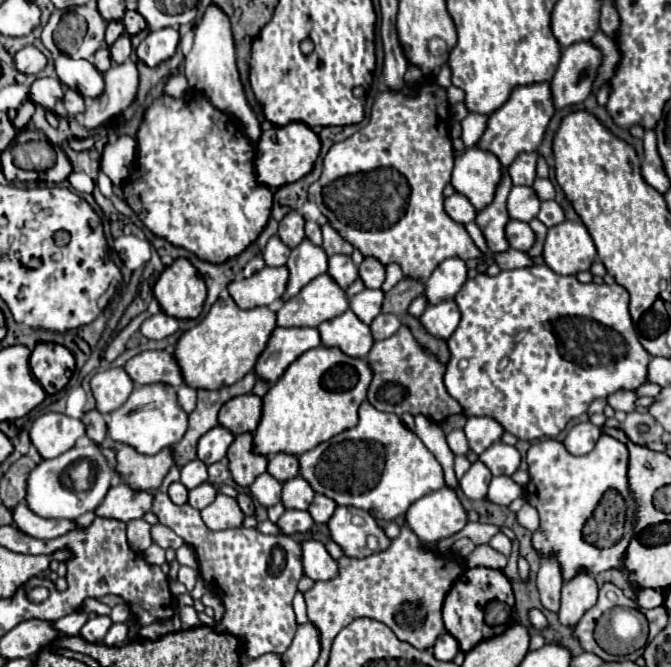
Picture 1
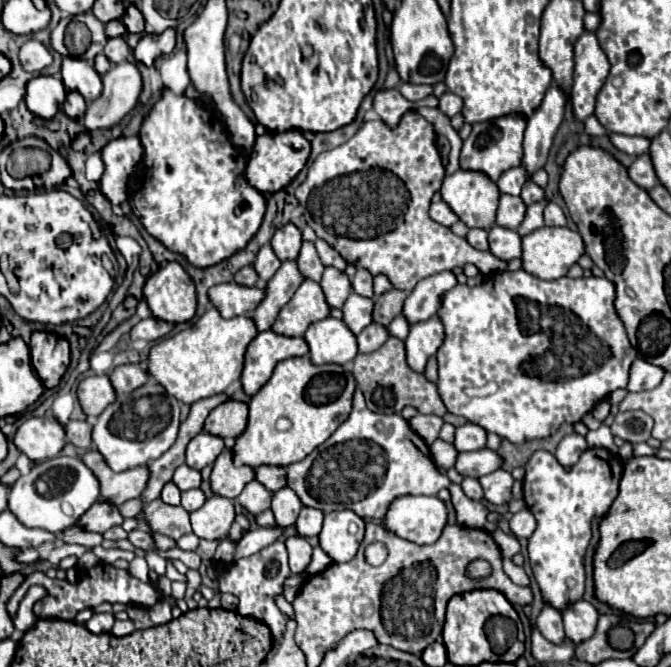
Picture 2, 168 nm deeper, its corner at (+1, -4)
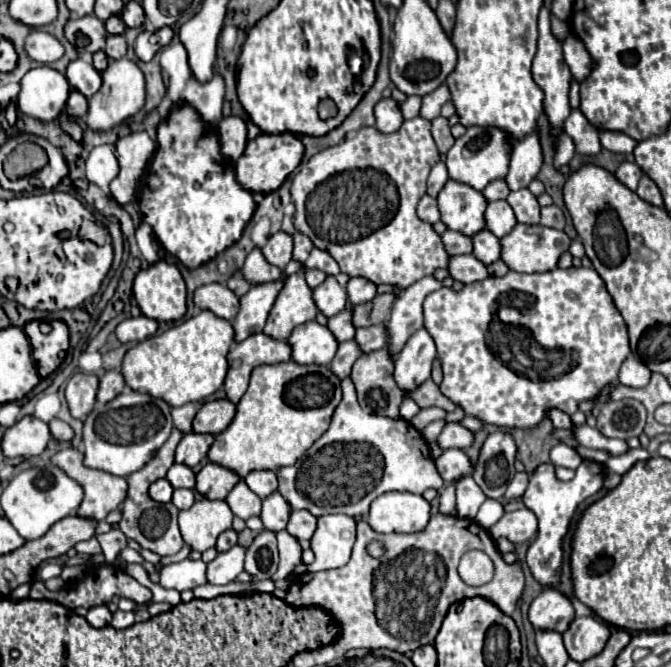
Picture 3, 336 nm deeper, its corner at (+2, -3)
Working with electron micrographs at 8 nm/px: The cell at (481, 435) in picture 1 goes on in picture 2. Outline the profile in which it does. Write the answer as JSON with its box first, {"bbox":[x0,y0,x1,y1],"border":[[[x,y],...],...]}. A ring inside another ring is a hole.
{"bbox":[454,424,486,452],"border":[[[464,424],[456,428],[454,434],[454,448],[458,452],[468,450],[482,450],[486,446],[486,430],[478,428],[476,424]]]}

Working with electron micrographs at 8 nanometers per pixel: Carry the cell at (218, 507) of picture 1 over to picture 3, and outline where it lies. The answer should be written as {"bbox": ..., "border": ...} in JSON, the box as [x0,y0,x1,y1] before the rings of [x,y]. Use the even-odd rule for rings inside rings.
{"bbox":[179,499,233,551],"border":[[[201,499],[187,511],[179,511],[179,529],[187,545],[195,551],[215,547],[217,537],[231,527],[233,513],[225,501]]]}

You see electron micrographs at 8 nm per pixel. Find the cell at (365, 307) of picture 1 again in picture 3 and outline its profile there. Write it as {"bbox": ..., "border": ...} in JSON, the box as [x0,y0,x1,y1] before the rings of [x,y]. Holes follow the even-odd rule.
{"bbox":[327,307,355,341],"border":[[[345,307],[341,313],[333,315],[327,323],[327,327],[331,329],[331,333],[337,337],[337,341],[349,341],[355,335],[355,327],[353,327],[353,311],[349,307]]]}

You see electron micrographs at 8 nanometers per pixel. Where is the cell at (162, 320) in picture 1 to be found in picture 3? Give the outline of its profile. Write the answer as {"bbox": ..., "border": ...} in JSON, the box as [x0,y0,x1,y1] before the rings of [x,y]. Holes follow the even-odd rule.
{"bbox":[115,315,159,343],"border":[[[141,315],[141,317],[131,317],[131,319],[125,319],[123,323],[119,323],[115,329],[115,335],[121,343],[139,343],[139,341],[145,341],[151,335],[155,335],[157,327],[159,327],[159,323],[155,319]]]}

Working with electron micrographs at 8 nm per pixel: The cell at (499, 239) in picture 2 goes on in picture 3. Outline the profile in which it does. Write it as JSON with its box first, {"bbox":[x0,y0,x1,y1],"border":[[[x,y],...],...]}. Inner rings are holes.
{"bbox":[473,229,501,265],"border":[[[483,229],[477,235],[473,235],[473,255],[485,265],[491,265],[493,261],[497,261],[501,257],[499,237],[493,235],[489,229]]]}

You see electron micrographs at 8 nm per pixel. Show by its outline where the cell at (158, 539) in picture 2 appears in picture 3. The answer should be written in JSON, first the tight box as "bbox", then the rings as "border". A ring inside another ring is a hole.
{"bbox":[119,429,185,555],"border":[[[173,429],[171,437],[165,441],[165,445],[161,447],[161,451],[157,451],[157,455],[155,455],[141,471],[135,471],[133,475],[127,477],[127,481],[129,481],[129,491],[127,491],[127,497],[125,497],[125,501],[123,501],[123,519],[121,519],[121,523],[119,523],[119,529],[121,529],[129,539],[137,541],[143,549],[151,549],[151,551],[155,551],[155,553],[159,553],[159,555],[175,555],[175,553],[183,547],[183,539],[181,539],[178,526],[179,509],[177,509],[173,503],[167,503],[167,505],[155,503],[155,501],[149,497],[149,485],[151,485],[153,481],[157,481],[157,479],[161,479],[161,477],[167,475],[169,467],[175,463],[175,459],[173,459],[175,447],[177,447],[177,443],[181,441],[183,435],[185,435],[183,431]]]}

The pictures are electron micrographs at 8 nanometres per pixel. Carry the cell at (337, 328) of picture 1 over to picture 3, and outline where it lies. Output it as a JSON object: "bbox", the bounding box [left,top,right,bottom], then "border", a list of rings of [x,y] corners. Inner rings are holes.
{"bbox":[289,321,339,365],"border":[[[307,321],[295,327],[289,337],[289,345],[293,349],[293,361],[299,365],[329,365],[339,347],[333,333],[317,321]]]}

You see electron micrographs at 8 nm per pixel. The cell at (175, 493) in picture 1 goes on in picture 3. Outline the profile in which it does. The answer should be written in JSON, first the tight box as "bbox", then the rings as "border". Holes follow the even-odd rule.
{"bbox":[149,479,173,503],"border":[[[157,479],[151,487],[149,487],[149,495],[159,501],[159,503],[169,503],[173,497],[173,487],[167,479]]]}

